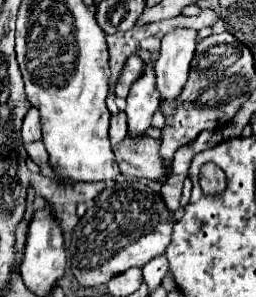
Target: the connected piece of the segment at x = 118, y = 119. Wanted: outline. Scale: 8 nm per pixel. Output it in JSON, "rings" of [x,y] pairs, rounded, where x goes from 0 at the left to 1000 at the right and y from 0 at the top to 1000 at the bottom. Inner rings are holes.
{"rings":[[[469,374],[465,384],[434,391],[426,431],[426,465],[434,465],[434,492],[465,492],[488,458],[500,455],[496,394],[484,374]]]}

